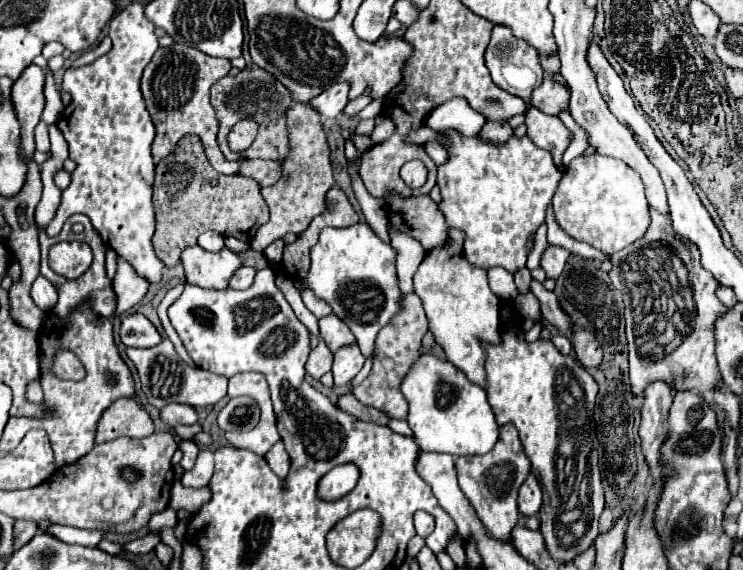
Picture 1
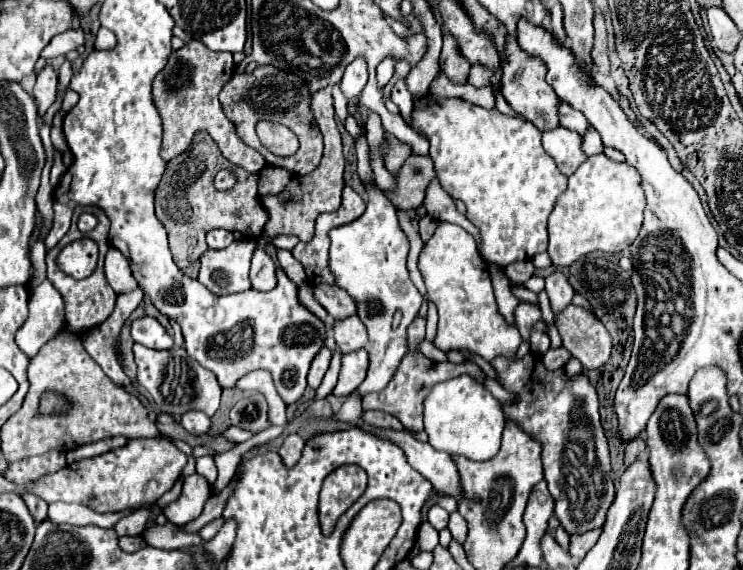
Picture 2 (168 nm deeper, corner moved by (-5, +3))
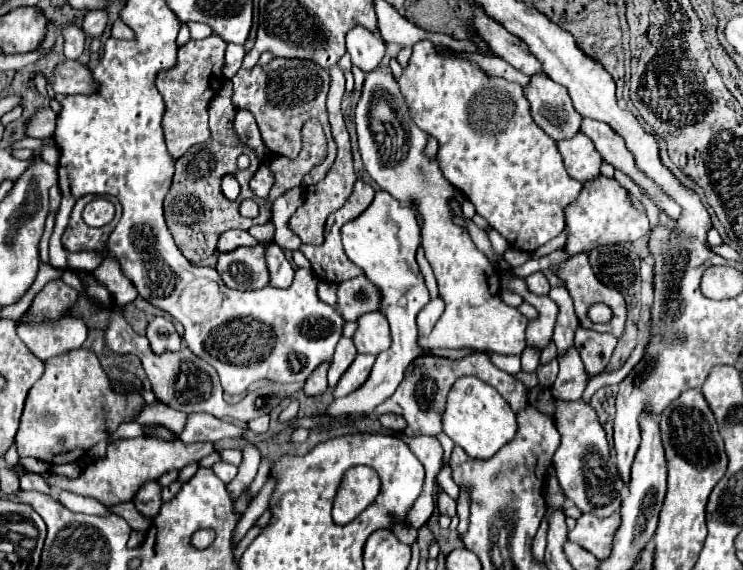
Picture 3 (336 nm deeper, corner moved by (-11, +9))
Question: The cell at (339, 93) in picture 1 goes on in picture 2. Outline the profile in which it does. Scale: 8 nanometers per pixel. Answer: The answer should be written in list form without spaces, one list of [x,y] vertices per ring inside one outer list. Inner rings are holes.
[[[355,59],[353,63],[349,63],[349,67],[345,69],[345,75],[341,79],[341,93],[345,95],[347,101],[359,97],[361,89],[367,83],[367,65],[365,59]]]

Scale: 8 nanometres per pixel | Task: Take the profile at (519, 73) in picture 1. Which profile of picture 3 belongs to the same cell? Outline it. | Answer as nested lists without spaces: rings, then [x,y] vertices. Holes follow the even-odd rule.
[[[539,75],[539,77],[531,77],[531,83],[525,87],[525,97],[531,103],[531,115],[535,119],[535,123],[555,141],[561,139],[571,139],[575,137],[575,133],[581,131],[581,121],[583,117],[579,113],[575,113],[571,99],[567,97],[567,89],[563,89],[563,85],[551,81],[547,75]]]

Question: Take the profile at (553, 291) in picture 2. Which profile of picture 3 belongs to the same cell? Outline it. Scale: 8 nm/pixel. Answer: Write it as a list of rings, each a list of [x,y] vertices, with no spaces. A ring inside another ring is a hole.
[[[555,287],[549,291],[549,297],[557,303],[559,307],[559,317],[553,333],[553,343],[557,345],[557,353],[565,355],[573,347],[573,335],[575,329],[579,327],[579,321],[575,317],[575,311],[571,309],[571,297],[567,297],[567,289]]]

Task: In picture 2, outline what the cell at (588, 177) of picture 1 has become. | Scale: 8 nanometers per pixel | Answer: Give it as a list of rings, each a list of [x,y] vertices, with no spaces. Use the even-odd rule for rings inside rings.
[[[603,153],[587,157],[569,177],[569,187],[559,195],[549,217],[547,253],[555,267],[569,267],[591,251],[625,251],[639,235],[645,211],[645,193],[639,171],[629,163],[617,163]]]

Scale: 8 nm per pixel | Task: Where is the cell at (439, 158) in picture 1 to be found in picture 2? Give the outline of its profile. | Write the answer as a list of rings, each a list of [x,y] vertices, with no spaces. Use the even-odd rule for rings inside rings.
[[[399,81],[399,83],[393,87],[391,101],[399,107],[401,117],[405,119],[405,123],[411,123],[411,113],[413,113],[413,97],[411,97],[411,93],[407,91],[405,81]]]

